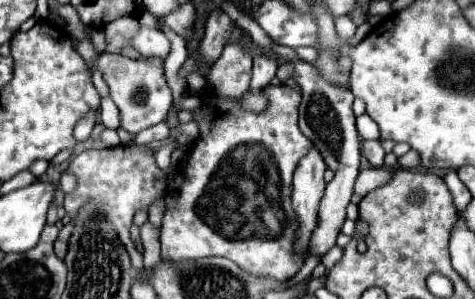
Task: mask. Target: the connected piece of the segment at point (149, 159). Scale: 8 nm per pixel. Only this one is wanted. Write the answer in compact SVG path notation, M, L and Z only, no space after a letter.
M115 146L105 150L85 150L79 156L71 160L71 164L65 168L65 172L73 174L77 178L77 186L73 192L65 194L65 210L69 216L73 216L85 202L95 200L105 206L105 214L109 222L119 230L121 242L125 242L125 248L131 254L131 264L135 269L143 267L143 255L135 250L134 244L129 246L129 228L133 224L133 216L141 208L149 208L153 200L157 200L163 192L163 186L167 182L167 174L155 164L155 156L147 152L143 146Z

